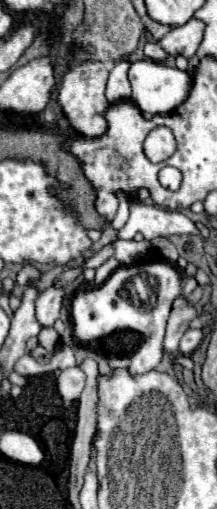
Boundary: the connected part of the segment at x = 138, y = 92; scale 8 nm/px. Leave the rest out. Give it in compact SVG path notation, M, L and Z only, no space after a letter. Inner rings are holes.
M150 58L132 62L128 70L132 100L142 112L168 114L188 96L190 74Z

